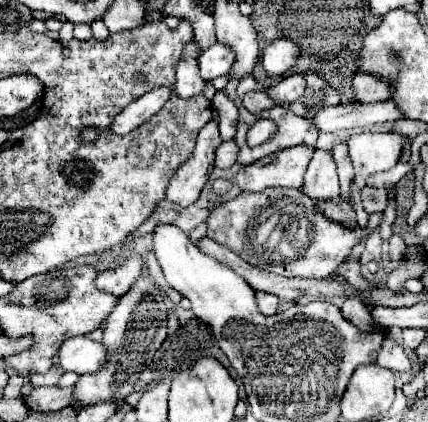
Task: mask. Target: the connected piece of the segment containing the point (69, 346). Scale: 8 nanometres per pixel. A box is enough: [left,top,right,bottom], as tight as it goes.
[58,336,106,376]

